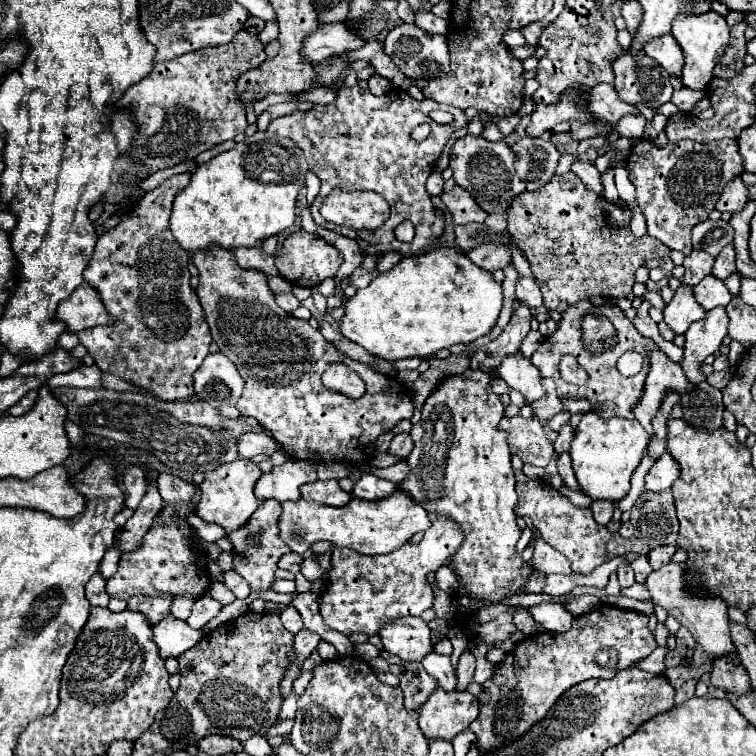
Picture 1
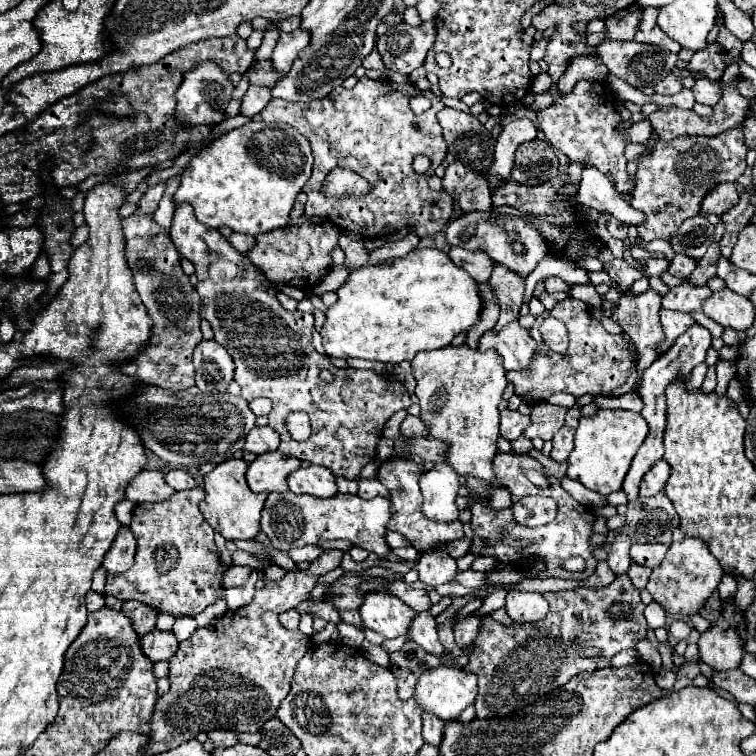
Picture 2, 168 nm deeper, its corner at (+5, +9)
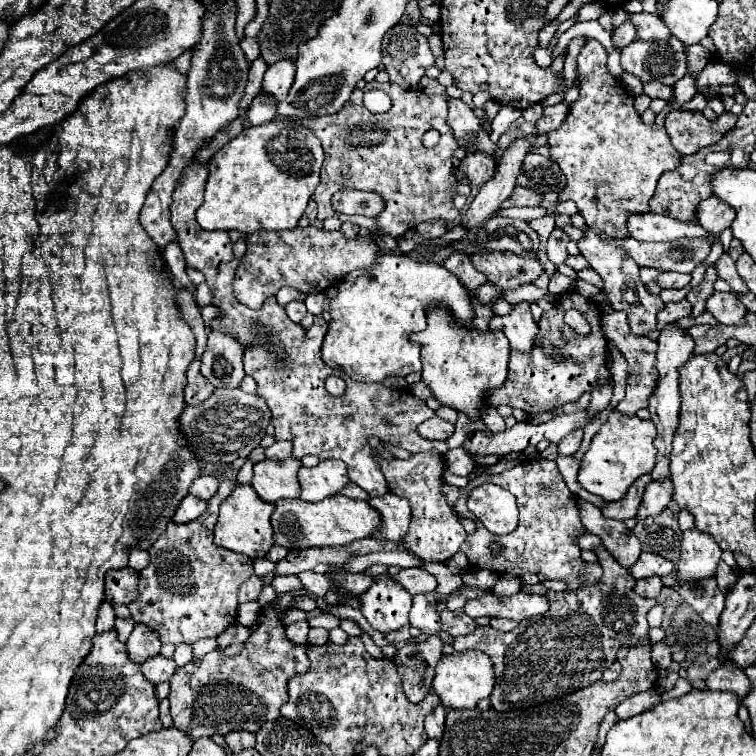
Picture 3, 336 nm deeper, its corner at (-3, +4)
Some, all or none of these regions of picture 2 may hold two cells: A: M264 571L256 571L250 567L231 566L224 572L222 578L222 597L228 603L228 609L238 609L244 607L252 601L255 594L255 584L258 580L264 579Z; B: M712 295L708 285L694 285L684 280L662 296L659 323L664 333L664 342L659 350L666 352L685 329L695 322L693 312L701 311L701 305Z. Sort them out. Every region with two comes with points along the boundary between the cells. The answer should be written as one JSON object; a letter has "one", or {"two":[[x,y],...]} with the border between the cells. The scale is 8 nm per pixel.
{"A":{"two":[[252,570],[240,586],[223,588]]},"B":{"two":[[661,308],[675,309],[692,314]]}}

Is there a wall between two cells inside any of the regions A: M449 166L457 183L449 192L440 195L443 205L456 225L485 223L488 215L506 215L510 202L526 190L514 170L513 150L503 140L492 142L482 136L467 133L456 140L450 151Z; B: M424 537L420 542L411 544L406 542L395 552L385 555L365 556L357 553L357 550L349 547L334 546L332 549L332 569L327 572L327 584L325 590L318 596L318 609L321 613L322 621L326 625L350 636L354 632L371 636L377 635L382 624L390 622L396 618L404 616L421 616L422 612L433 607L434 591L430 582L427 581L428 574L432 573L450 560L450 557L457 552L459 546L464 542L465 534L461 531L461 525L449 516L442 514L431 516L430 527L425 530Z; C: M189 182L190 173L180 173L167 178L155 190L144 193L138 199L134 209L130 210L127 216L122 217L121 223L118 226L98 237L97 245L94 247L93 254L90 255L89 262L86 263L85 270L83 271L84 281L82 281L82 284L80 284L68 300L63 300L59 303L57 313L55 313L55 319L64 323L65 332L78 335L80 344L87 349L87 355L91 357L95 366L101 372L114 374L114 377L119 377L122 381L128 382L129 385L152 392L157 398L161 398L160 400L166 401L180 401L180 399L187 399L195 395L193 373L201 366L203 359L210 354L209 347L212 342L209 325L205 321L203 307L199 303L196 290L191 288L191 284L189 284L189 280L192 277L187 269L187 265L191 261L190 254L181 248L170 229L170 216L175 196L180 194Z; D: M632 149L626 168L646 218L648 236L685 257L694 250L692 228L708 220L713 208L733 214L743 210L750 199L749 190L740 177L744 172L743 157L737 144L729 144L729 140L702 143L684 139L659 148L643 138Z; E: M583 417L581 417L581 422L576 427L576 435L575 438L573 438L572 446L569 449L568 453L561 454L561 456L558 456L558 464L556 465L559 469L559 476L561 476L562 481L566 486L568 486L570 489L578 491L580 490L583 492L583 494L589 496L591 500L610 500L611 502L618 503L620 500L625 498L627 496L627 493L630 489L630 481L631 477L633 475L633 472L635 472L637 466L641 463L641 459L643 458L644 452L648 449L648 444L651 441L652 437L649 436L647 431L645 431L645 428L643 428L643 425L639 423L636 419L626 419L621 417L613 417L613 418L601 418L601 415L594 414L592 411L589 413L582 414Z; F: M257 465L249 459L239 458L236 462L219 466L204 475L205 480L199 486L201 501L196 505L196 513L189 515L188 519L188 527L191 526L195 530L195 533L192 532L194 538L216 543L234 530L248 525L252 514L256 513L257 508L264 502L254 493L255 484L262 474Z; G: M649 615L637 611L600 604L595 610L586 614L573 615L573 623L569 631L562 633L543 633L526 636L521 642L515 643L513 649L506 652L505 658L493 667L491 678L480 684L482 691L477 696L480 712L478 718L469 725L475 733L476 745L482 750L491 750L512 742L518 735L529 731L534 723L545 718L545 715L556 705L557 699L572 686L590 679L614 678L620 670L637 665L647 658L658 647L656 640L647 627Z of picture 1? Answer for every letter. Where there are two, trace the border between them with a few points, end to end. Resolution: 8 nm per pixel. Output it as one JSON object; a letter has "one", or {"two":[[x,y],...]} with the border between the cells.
{"A":{"two":[[457,185],[463,186],[487,215]]},"B":"one","C":{"two":[[83,281],[98,293],[106,311],[113,318],[113,323],[88,327],[78,335]]},"D":{"two":[[739,176],[735,176],[722,189],[714,203],[714,207]]},"E":{"two":[[569,453],[571,467],[580,489]]},"F":{"two":[[195,513],[206,521],[216,523],[224,531],[225,535]]},"G":"one"}

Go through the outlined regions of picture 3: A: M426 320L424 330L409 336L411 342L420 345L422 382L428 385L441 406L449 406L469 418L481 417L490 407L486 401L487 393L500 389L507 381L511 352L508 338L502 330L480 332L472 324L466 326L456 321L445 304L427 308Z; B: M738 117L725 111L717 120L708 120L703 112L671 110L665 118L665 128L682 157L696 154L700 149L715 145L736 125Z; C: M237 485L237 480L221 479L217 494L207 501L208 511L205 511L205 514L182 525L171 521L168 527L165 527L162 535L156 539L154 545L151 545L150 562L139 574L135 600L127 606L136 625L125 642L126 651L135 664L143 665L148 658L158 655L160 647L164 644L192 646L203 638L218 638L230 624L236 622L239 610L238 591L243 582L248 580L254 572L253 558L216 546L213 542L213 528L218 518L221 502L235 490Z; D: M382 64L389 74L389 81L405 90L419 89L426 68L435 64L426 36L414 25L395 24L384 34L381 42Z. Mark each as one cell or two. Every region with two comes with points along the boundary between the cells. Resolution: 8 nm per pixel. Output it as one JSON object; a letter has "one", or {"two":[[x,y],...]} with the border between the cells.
{"A":"one","B":"one","C":{"two":[[136,625],[142,624],[152,629],[162,644]]},"D":"one"}

